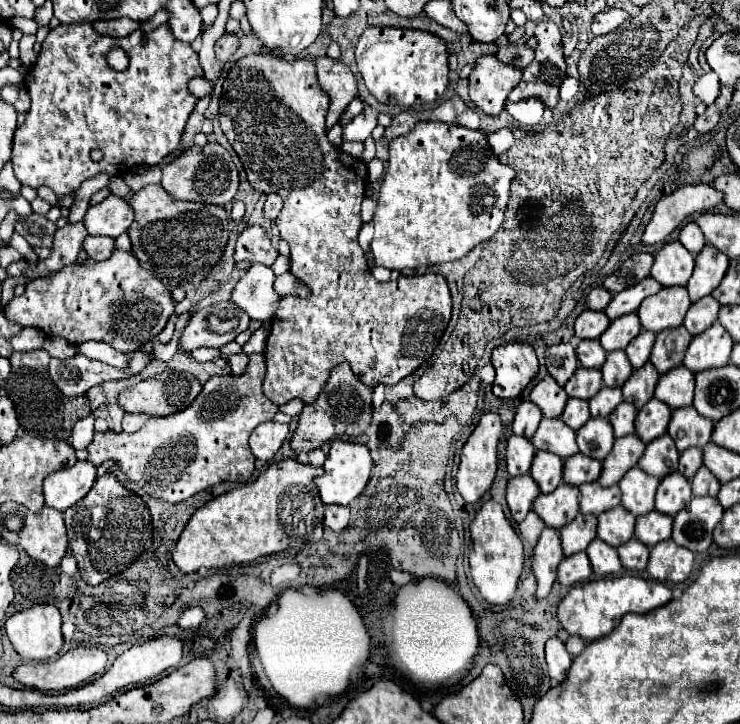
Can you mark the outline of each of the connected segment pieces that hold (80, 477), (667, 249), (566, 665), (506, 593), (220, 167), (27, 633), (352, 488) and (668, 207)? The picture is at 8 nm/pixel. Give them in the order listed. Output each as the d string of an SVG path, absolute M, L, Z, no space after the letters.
M76 462L68 470L58 470L44 480L46 506L64 512L80 498L84 498L96 480L96 466L90 462Z
M668 242L660 248L654 256L652 278L658 280L662 286L686 286L688 278L692 276L694 258L682 246L682 242Z
M556 636L546 642L546 662L548 662L550 678L556 678L556 680L564 680L572 666L572 656L568 654L564 642Z
M494 500L484 502L484 506L478 510L476 518L470 524L470 536L472 536L470 574L474 586L480 590L486 602L508 604L516 594L516 586L524 570L524 550L522 550L522 540L518 538L516 530L504 516L504 510L498 502Z
M208 142L206 146L192 146L184 150L178 158L166 164L162 168L162 186L168 194L174 194L176 200L228 206L238 190L238 170L230 152L222 144Z
M36 604L6 620L6 634L24 660L56 658L62 650L62 620L56 606Z
M336 438L330 446L330 454L324 462L324 476L318 476L314 482L318 484L318 492L324 504L342 504L348 506L366 486L372 470L372 458L366 444L340 440Z
M708 184L682 186L676 192L660 198L656 202L656 210L652 214L650 224L644 230L642 240L646 244L664 242L668 234L672 234L686 218L692 214L706 212L722 202L722 192Z

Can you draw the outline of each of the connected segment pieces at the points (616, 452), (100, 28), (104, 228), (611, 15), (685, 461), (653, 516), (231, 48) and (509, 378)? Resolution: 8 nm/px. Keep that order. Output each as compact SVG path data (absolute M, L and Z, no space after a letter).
M628 434L628 436L616 438L614 448L606 456L606 460L602 462L602 474L600 474L598 482L602 486L618 484L620 478L632 466L636 466L636 462L642 458L644 450L646 450L646 444L636 434Z
M118 18L118 20L96 20L92 22L94 30L100 34L108 34L108 36L126 36L132 30L140 28L140 22L134 22L130 18Z
M110 194L100 204L88 208L84 224L90 234L118 238L122 232L130 228L132 220L134 220L134 212L130 210L130 204L124 198Z
M608 8L604 12L598 12L592 20L592 32L594 36L604 36L610 34L612 30L616 30L624 20L628 20L628 12L626 10L618 10L618 8Z
M690 448L690 450L684 450L680 454L680 468L678 472L684 474L686 478L692 478L698 468L702 466L702 450L700 448Z
M652 510L652 512L636 518L634 536L638 540L642 540L648 548L652 548L658 540L670 538L670 528L672 528L672 516Z
M224 34L218 42L216 42L216 56L222 64L226 64L238 50L240 38L236 34Z
M514 342L492 350L496 380L492 392L498 398L516 398L538 374L538 358L530 344Z

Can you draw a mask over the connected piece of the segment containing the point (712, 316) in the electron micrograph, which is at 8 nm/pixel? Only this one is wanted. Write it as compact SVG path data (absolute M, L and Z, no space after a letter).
M704 296L702 300L694 302L688 312L686 312L686 318L684 318L684 326L688 328L688 332L692 336L704 332L706 328L710 328L710 324L716 320L718 316L718 300L712 298L712 296Z

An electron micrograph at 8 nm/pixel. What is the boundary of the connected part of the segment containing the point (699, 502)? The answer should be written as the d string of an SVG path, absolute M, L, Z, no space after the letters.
M694 496L692 502L674 516L672 540L690 548L692 552L704 552L712 544L712 530L720 522L724 508L716 498Z

